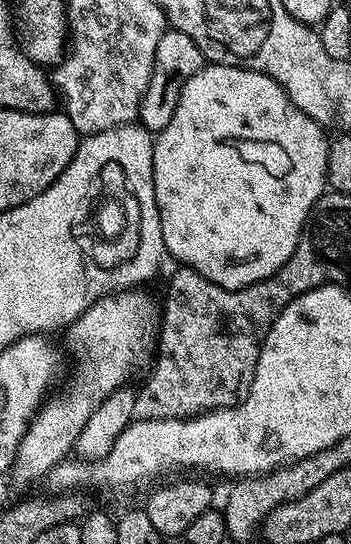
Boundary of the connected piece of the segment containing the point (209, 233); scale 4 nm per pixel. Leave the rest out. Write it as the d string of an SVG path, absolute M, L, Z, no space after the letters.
M204 65L203 69L181 88L181 96L177 100L177 108L173 112L173 120L165 124L163 130L154 135L153 148L153 188L157 200L157 212L161 220L161 236L163 249L168 255L176 258L176 263L193 268L205 280L217 284L221 288L240 290L249 284L257 284L269 276L273 276L293 256L293 248L297 248L297 240L303 231L303 225L311 215L311 210L328 189L327 165L329 164L328 131L314 122L297 104L289 100L289 96L281 88L277 80L265 76L261 72L253 72L236 66Z

